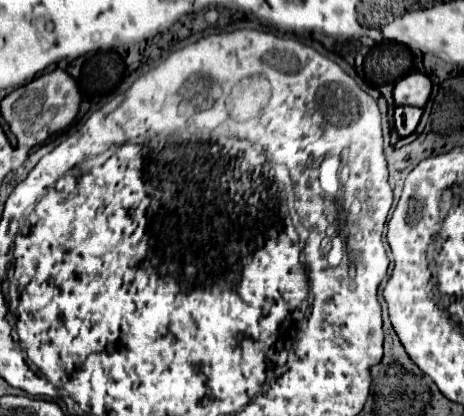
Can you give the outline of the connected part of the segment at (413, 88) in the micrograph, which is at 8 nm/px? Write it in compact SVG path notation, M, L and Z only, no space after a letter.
M420 72L408 74L394 86L394 104L422 108L430 96L430 90L432 90L432 82L426 74Z

